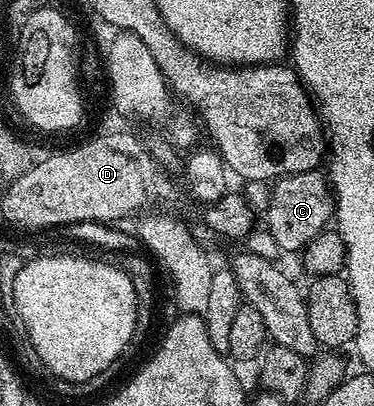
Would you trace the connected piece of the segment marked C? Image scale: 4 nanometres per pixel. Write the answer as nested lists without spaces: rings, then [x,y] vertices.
[[[322,172],[294,173],[278,178],[265,201],[267,223],[265,229],[272,233],[284,254],[298,254],[318,233],[332,224],[335,216],[335,199],[328,178]]]

